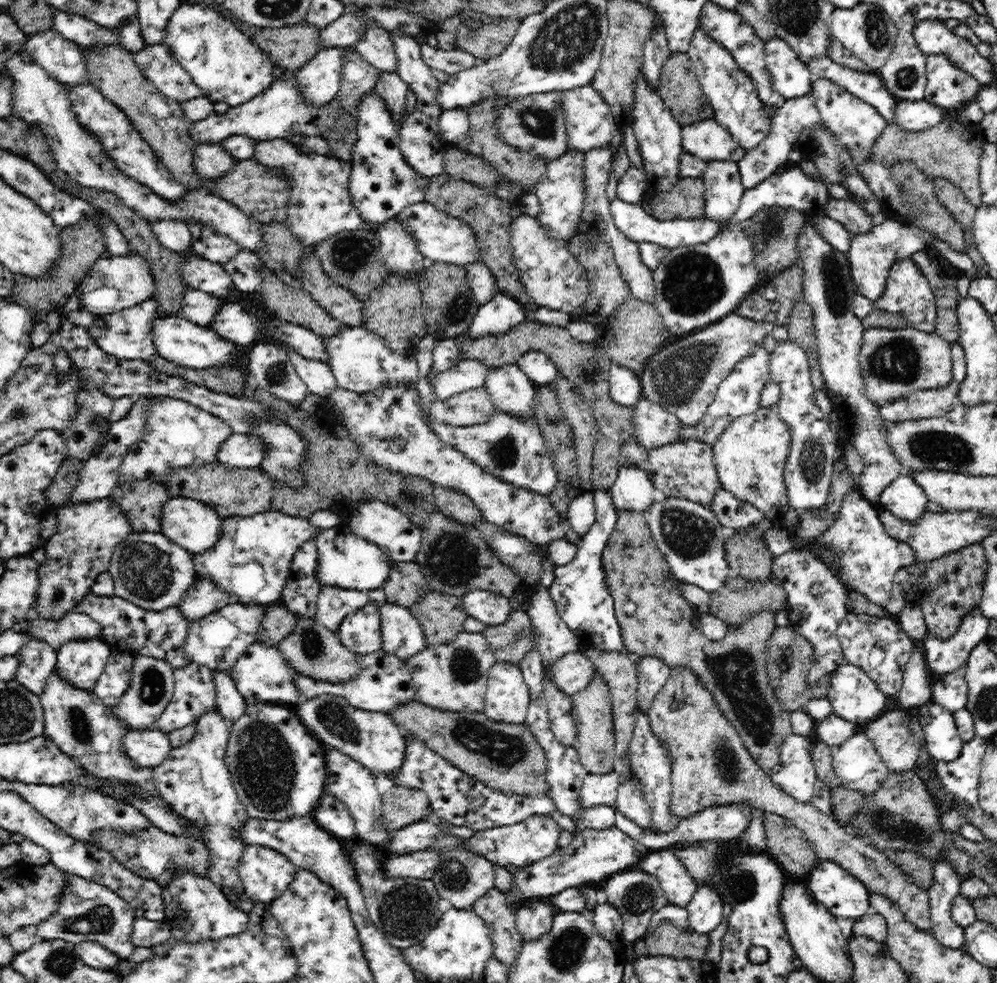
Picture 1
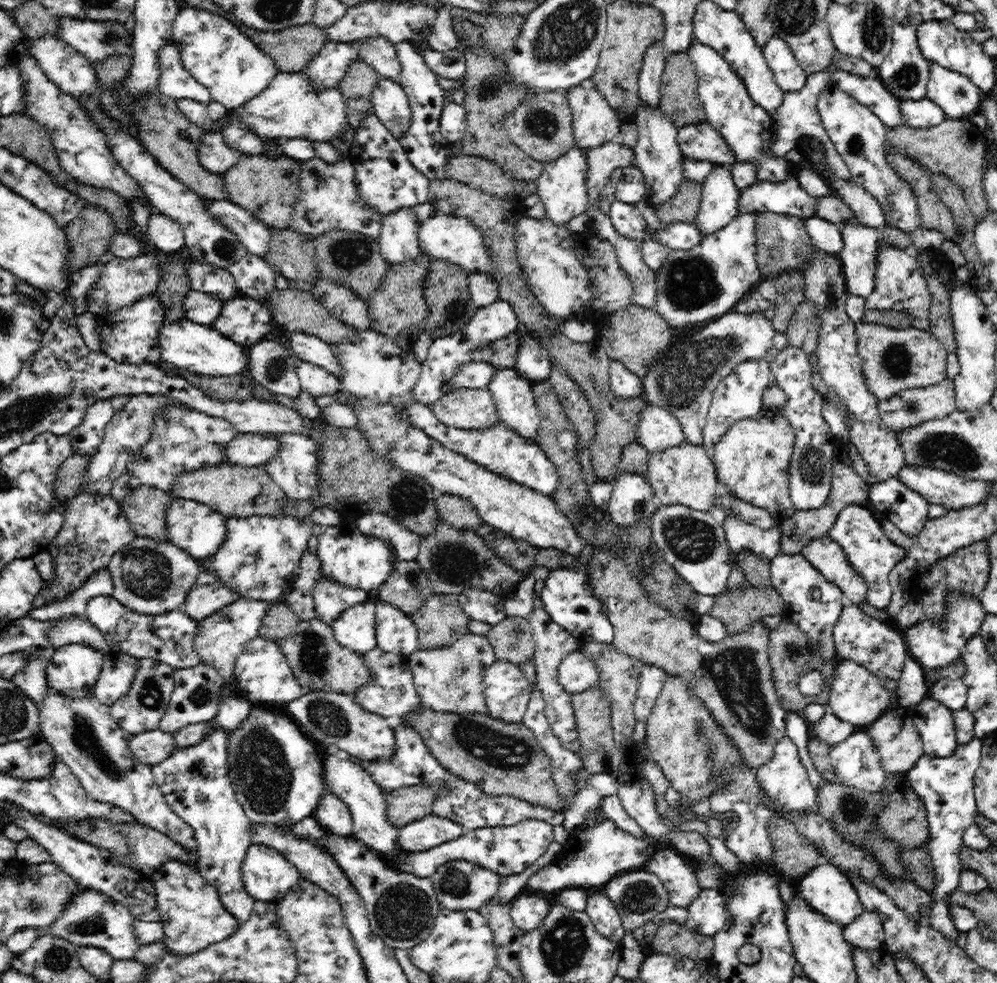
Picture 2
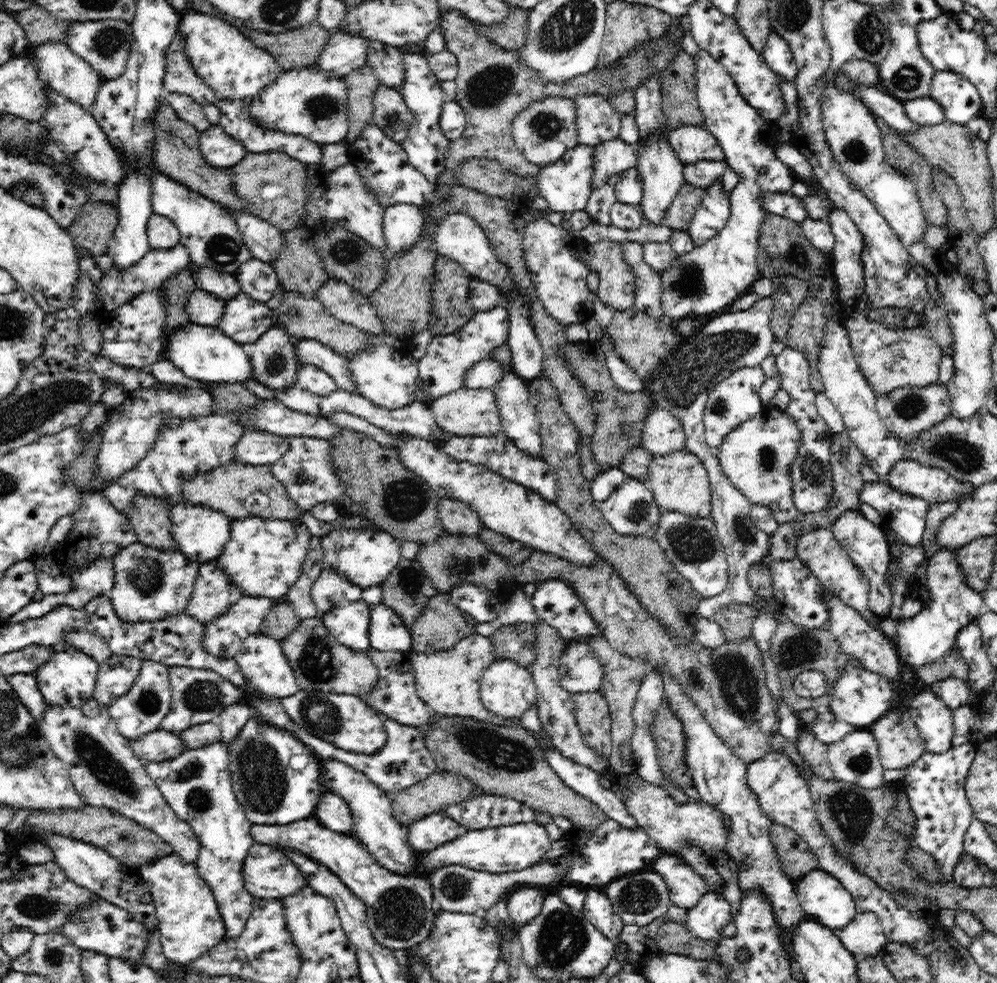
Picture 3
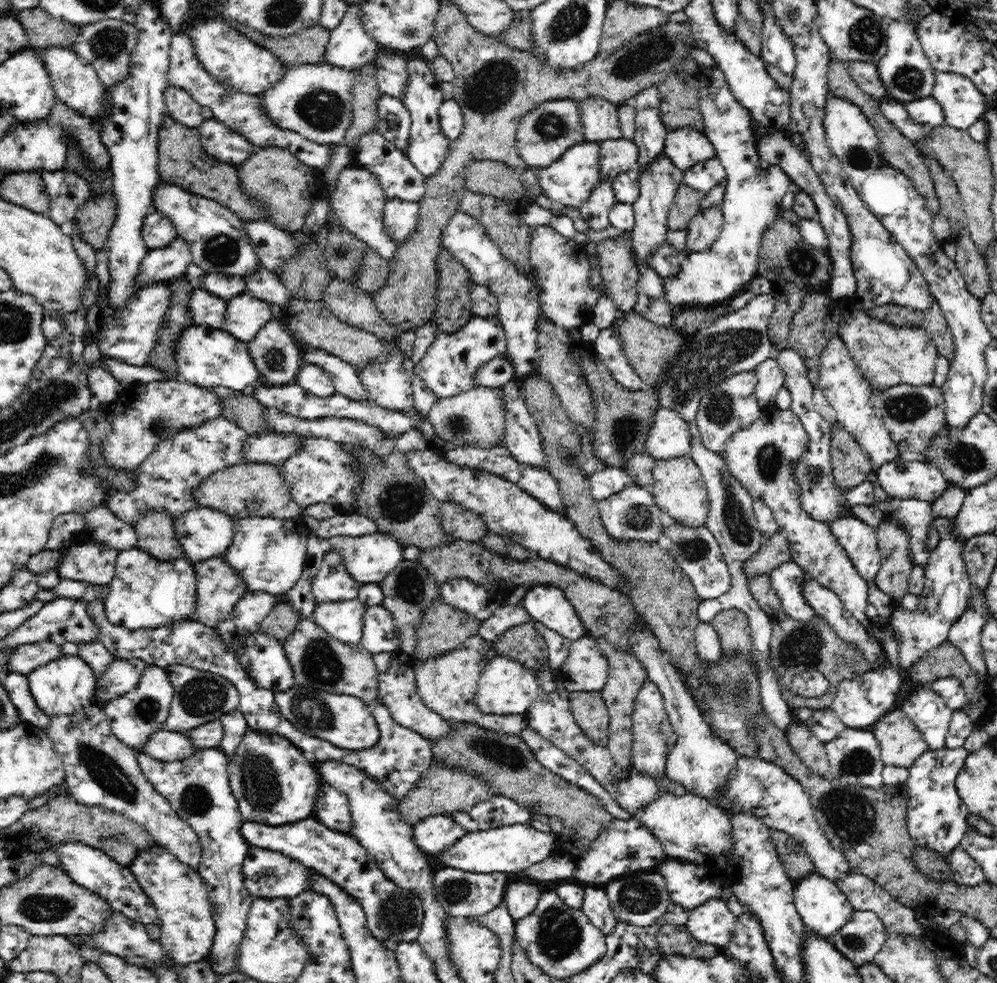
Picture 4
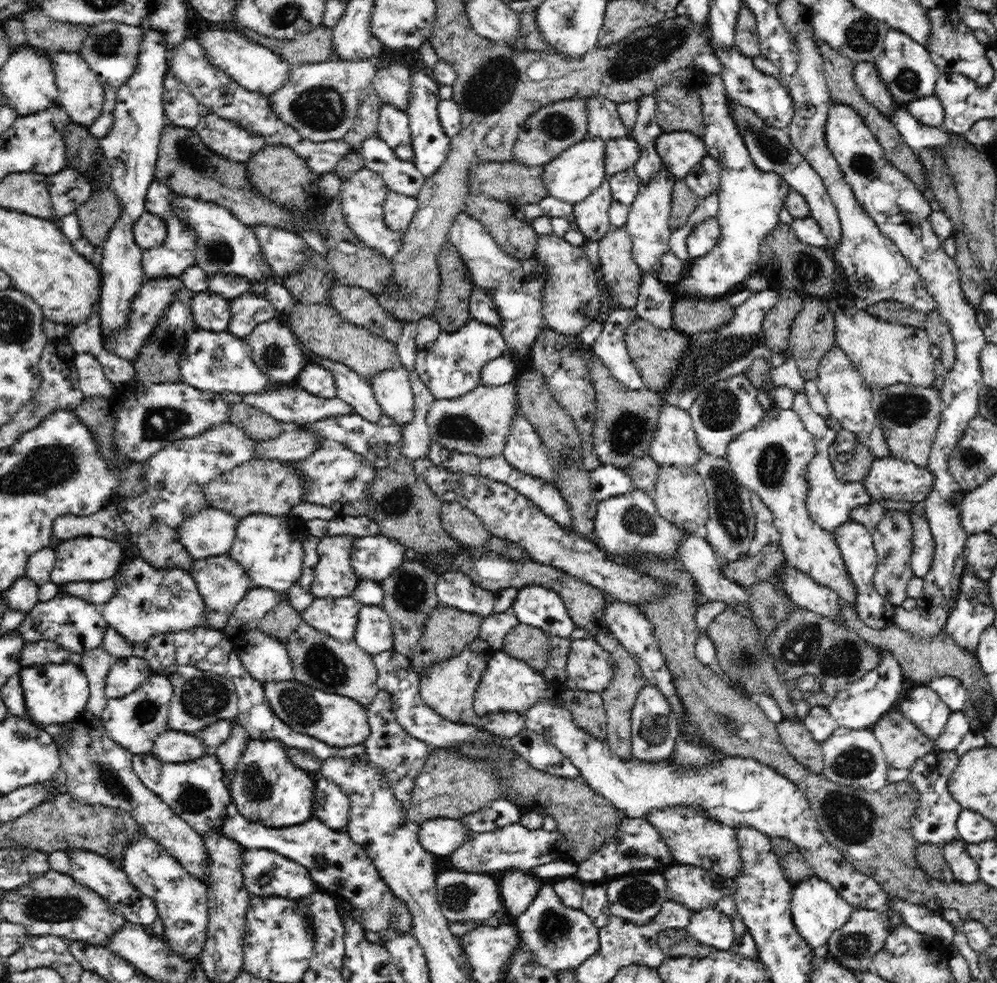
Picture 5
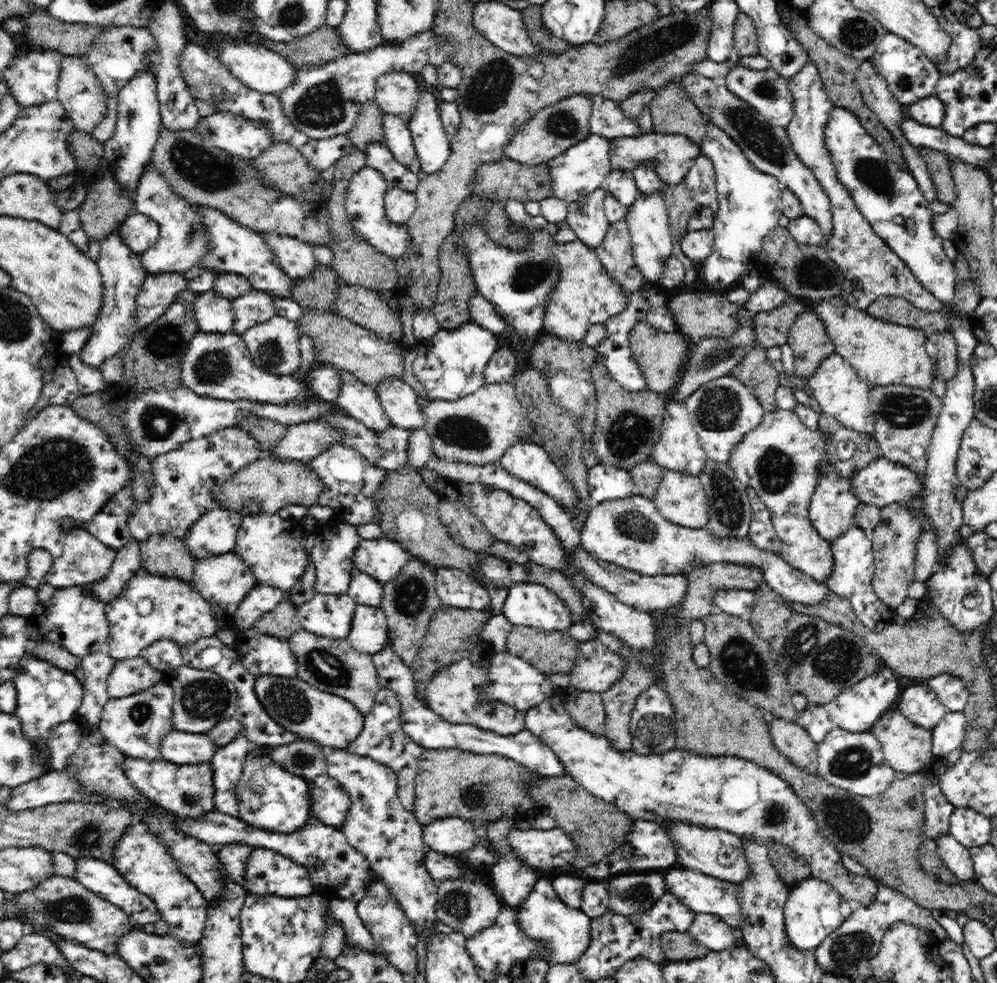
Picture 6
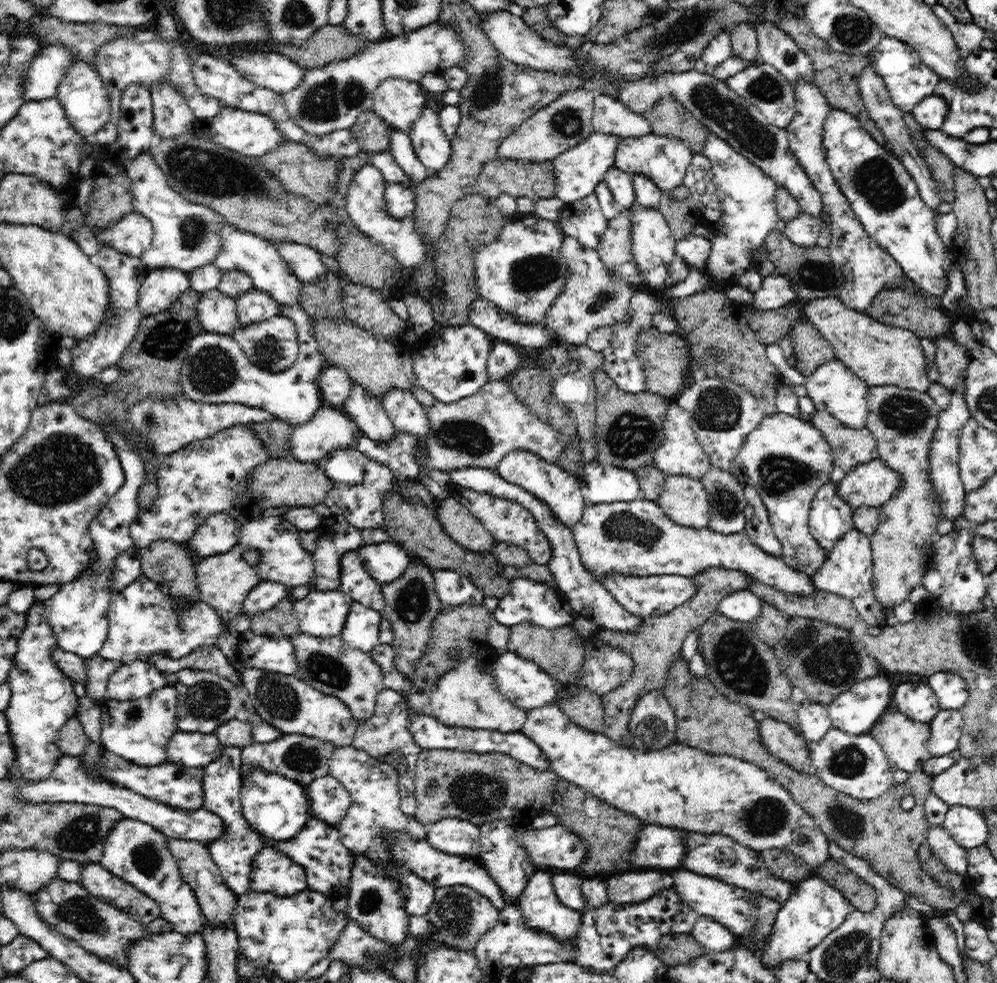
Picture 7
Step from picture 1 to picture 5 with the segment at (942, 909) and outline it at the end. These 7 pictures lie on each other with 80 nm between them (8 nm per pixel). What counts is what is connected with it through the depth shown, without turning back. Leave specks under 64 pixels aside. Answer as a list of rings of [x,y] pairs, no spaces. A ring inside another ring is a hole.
[[[938,748],[932,749],[930,754],[922,756],[910,770],[910,780],[913,788],[919,794],[919,807],[915,817],[911,818],[911,833],[919,845],[932,843],[943,849],[948,842],[960,840],[956,819],[963,809],[959,802],[956,802],[950,791],[947,789],[948,777],[958,766],[959,758],[954,751],[946,752]]]

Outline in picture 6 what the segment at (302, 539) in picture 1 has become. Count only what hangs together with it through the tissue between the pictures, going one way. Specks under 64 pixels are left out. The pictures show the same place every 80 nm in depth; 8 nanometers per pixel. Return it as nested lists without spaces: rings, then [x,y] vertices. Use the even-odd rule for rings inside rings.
[[[274,513],[266,516],[245,516],[240,522],[234,551],[250,567],[258,583],[266,583],[287,592],[302,578],[308,566],[308,553],[302,548],[302,533],[288,530],[288,521]]]

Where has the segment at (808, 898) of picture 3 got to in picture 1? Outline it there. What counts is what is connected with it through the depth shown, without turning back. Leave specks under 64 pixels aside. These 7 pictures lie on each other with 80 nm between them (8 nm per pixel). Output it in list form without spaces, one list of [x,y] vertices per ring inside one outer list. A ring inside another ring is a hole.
[[[822,860],[804,880],[809,894],[836,919],[842,917],[856,921],[874,913],[870,907],[870,890],[832,861]]]

